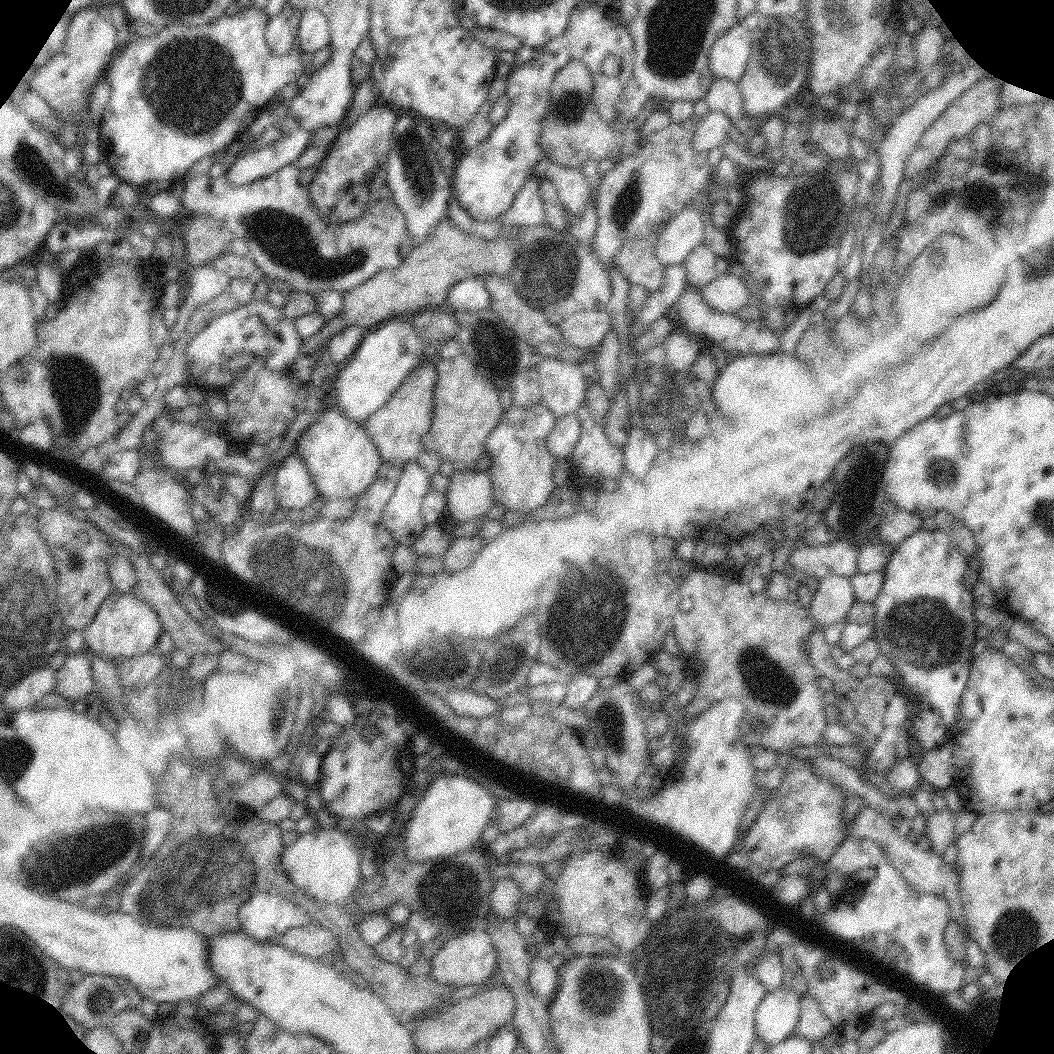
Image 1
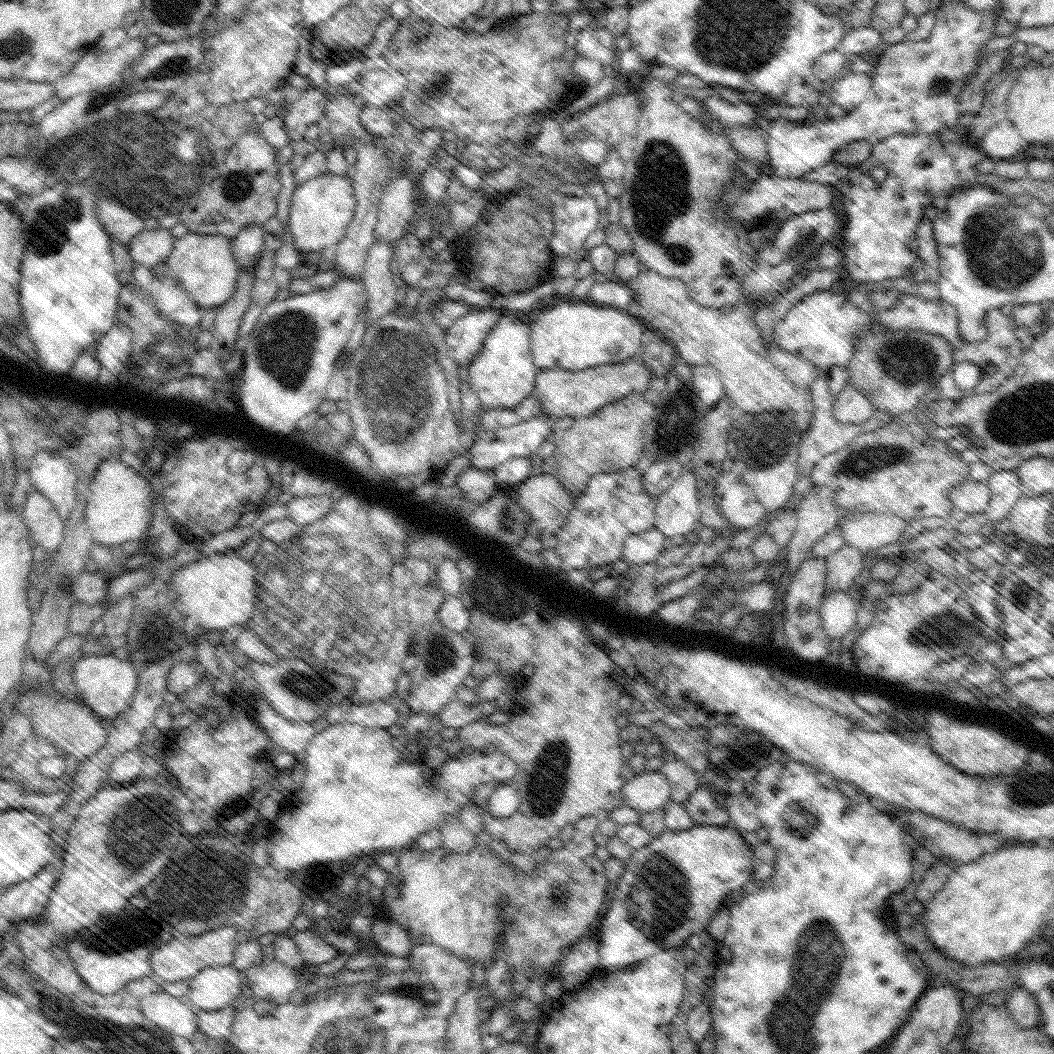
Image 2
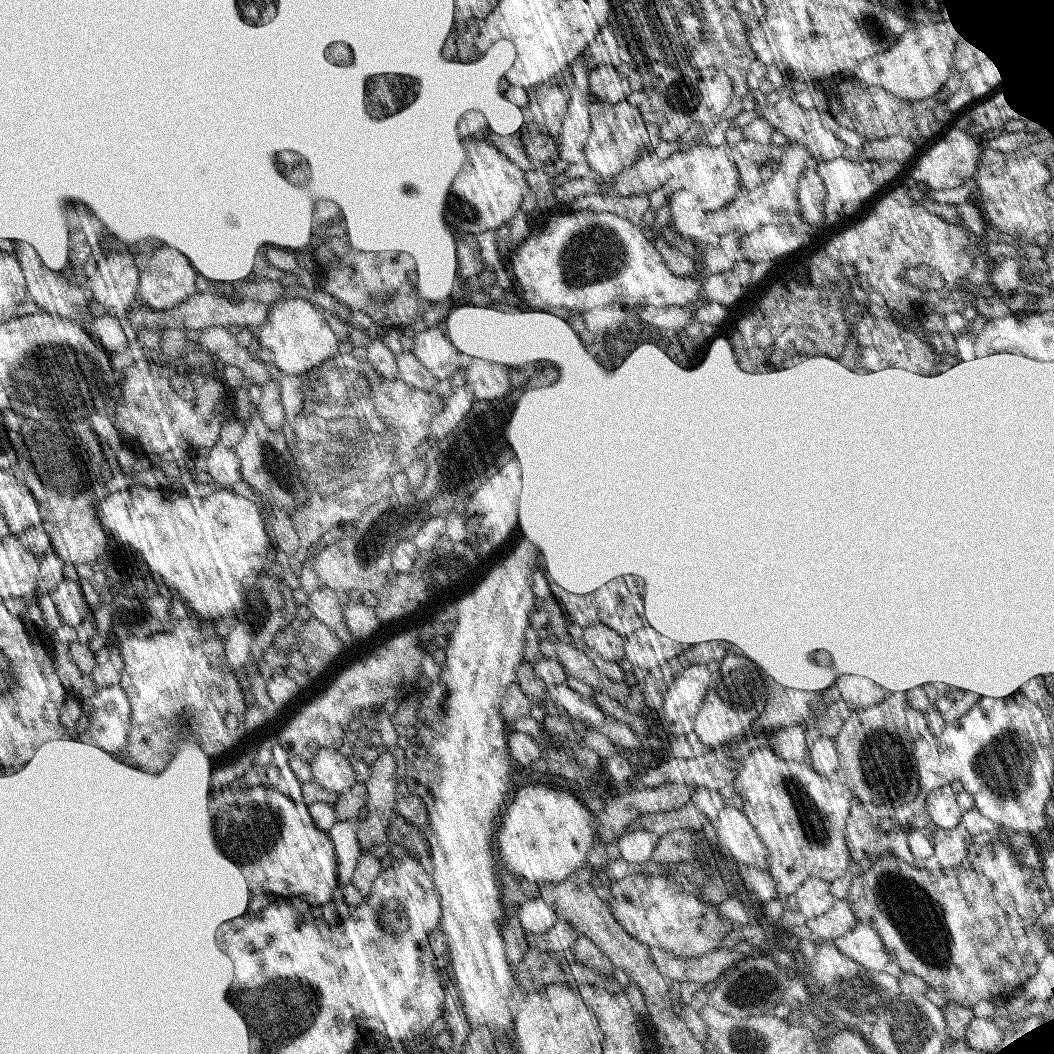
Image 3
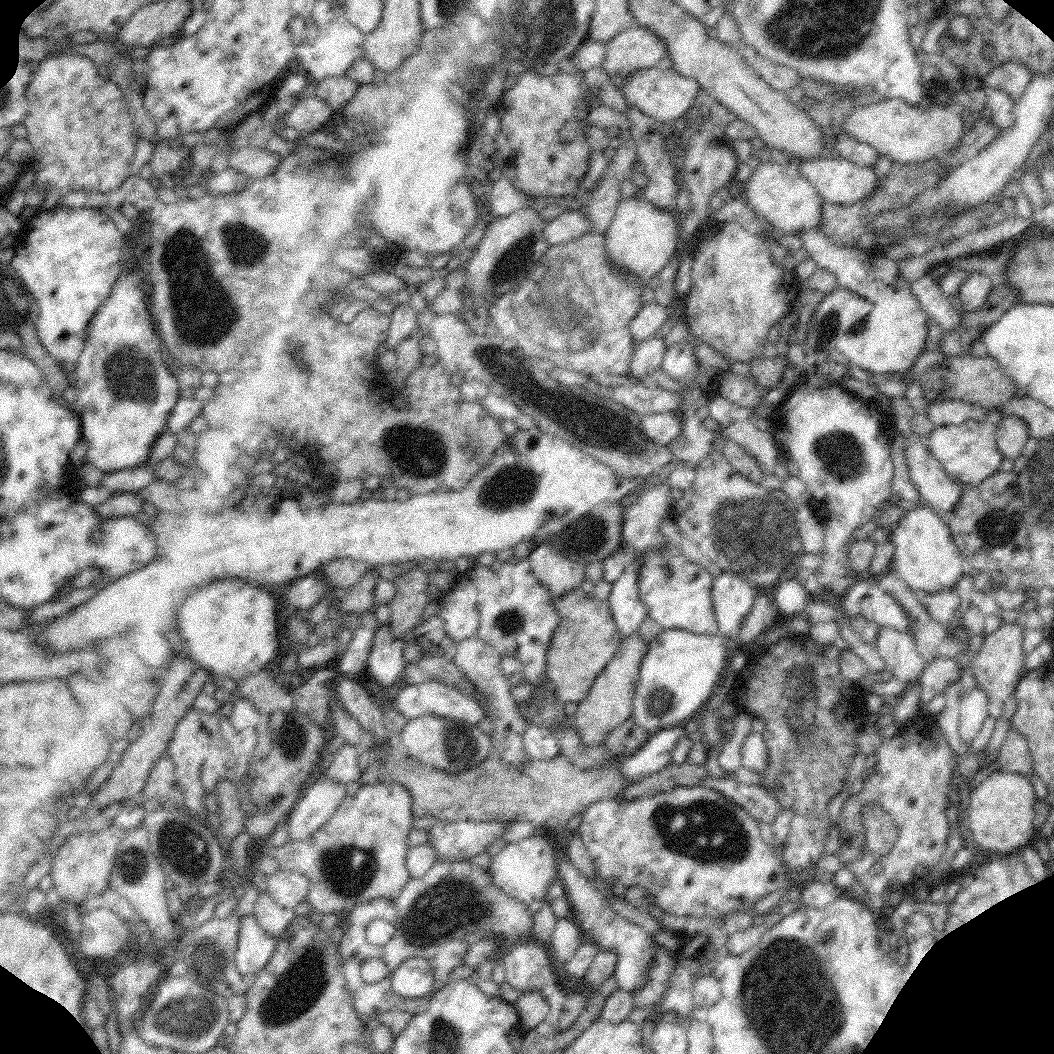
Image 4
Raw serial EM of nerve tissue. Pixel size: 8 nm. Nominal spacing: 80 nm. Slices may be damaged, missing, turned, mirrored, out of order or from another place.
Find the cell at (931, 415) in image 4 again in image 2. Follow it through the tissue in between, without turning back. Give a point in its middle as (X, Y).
(171, 299)

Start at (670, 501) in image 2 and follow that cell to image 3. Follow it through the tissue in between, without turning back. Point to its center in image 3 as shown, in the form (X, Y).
(654, 646)

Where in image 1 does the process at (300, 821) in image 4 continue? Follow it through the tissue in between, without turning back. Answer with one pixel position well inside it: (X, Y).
(683, 235)

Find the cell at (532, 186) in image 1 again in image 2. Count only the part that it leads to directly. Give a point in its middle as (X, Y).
(799, 370)

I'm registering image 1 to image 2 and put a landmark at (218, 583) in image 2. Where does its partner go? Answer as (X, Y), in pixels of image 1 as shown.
(452, 811)

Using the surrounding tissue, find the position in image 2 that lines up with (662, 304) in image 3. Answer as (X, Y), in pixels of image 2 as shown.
(359, 318)

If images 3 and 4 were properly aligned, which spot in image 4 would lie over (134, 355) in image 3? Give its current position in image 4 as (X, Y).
(582, 81)

